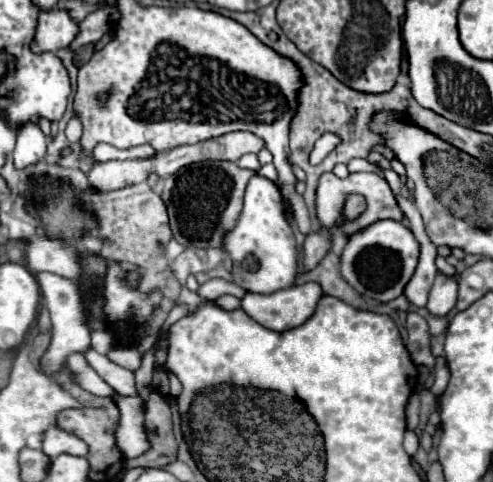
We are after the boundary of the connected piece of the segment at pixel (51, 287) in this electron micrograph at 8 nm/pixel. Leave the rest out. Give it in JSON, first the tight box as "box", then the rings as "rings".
{"box":[36,273,88,375],"rings":[[[38,273],[36,275],[46,307],[50,311],[50,319],[52,319],[52,339],[48,349],[44,351],[44,355],[40,357],[40,367],[44,373],[54,375],[58,371],[64,369],[68,357],[72,353],[86,353],[88,347],[88,327],[86,327],[86,307],[82,303],[82,295],[80,295],[80,283],[72,281],[72,279],[64,279],[52,273]]]}

